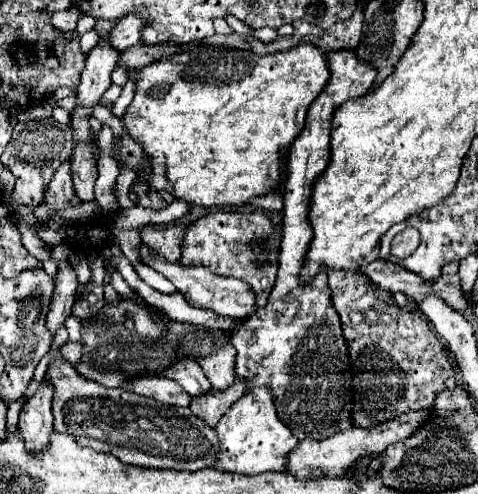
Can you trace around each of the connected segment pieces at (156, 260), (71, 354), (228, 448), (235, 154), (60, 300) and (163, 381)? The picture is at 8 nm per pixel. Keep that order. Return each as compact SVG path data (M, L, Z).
M140 244L140 260L144 264L148 264L150 268L154 268L156 272L160 272L162 276L166 276L176 286L176 290L180 294L184 294L184 298L190 306L210 308L216 314L224 314L224 316L232 316L232 318L246 318L246 316L252 316L256 312L256 296L252 294L252 288L244 280L218 276L212 270L208 270L206 266L184 266L180 260L178 262L162 260L146 244Z
M66 342L62 348L60 348L60 354L70 360L70 358L76 358L76 356L82 356L82 346L78 342Z
M266 386L244 394L236 406L232 406L216 424L220 440L216 470L240 472L240 474L262 474L262 472L284 472L288 466L288 454L298 444L294 434L280 422L272 394Z
M300 44L292 50L284 52L274 52L266 56L258 56L248 50L236 50L236 48L220 48L220 46L192 46L188 52L178 52L172 56L164 56L158 62L152 62L148 66L142 66L138 70L130 70L128 78L136 84L134 100L130 102L128 110L124 112L124 128L126 132L142 146L144 154L150 160L150 174L144 174L138 170L138 180L146 180L152 190L162 192L170 190L170 194L176 200L182 200L190 206L242 206L246 204L252 196L266 194L274 188L280 186L282 182L282 162L280 162L280 148L288 148L304 128L306 112L308 106L314 102L314 98L324 90L324 86L330 80L330 70L328 70L328 60L322 50L318 50L314 44Z
M60 262L58 264L58 274L56 274L56 288L48 312L48 330L56 334L60 326L64 326L66 318L72 314L72 304L76 300L76 290L78 290L78 280L76 272L70 266L70 262Z
M144 376L144 378L134 378L132 382L128 382L128 386L136 394L154 398L160 404L168 404L168 406L188 406L192 400L190 394L184 392L182 386L170 378Z

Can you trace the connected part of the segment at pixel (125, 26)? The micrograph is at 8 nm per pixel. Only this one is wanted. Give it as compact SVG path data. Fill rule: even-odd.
M128 14L126 18L118 20L118 24L110 30L108 34L108 42L114 50L122 52L132 44L138 44L140 40L140 28L142 28L142 20L136 14Z

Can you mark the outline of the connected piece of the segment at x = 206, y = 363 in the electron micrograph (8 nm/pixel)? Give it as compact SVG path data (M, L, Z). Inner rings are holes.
M228 344L218 352L212 352L208 358L200 358L198 362L202 364L202 370L212 382L214 390L226 390L236 380L236 374L234 374L236 348L232 344Z

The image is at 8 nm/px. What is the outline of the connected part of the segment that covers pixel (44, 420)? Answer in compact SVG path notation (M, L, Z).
M46 380L40 382L38 392L24 404L18 428L30 454L48 448L52 436L52 386Z

